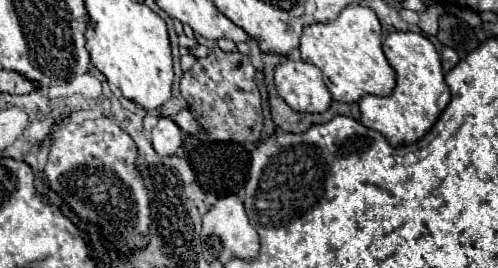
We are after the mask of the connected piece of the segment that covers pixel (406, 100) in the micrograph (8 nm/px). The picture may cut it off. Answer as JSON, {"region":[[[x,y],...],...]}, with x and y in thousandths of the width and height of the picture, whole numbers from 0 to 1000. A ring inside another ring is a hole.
{"region":[[[789,116],[769,153],[769,198],[781,243],[797,272],[797,317],[785,354],[733,354],[721,377],[725,459],[741,481],[761,489],[789,549],[809,549],[841,526],[882,444],[890,407],[898,399],[906,347],[890,295],[886,220],[873,190],[869,160],[849,123],[825,116]]]}

